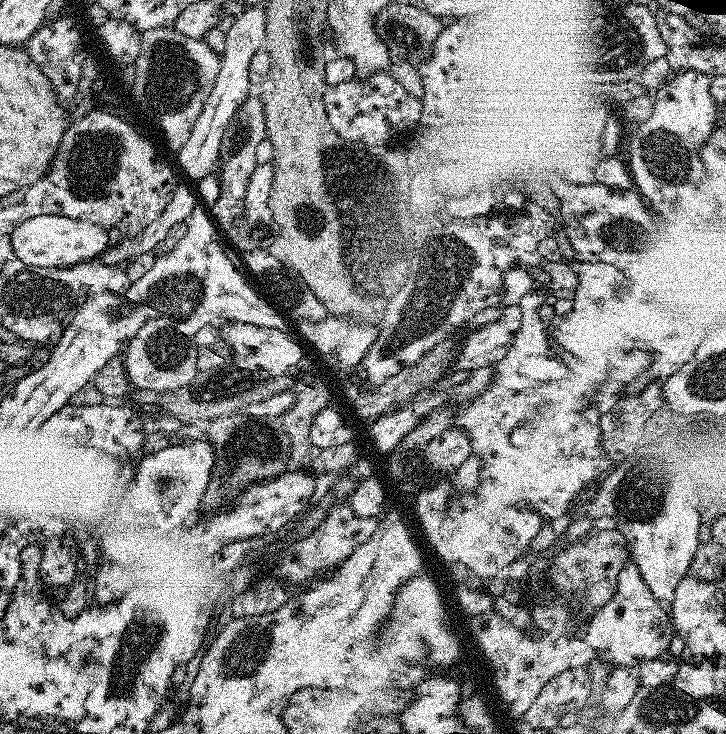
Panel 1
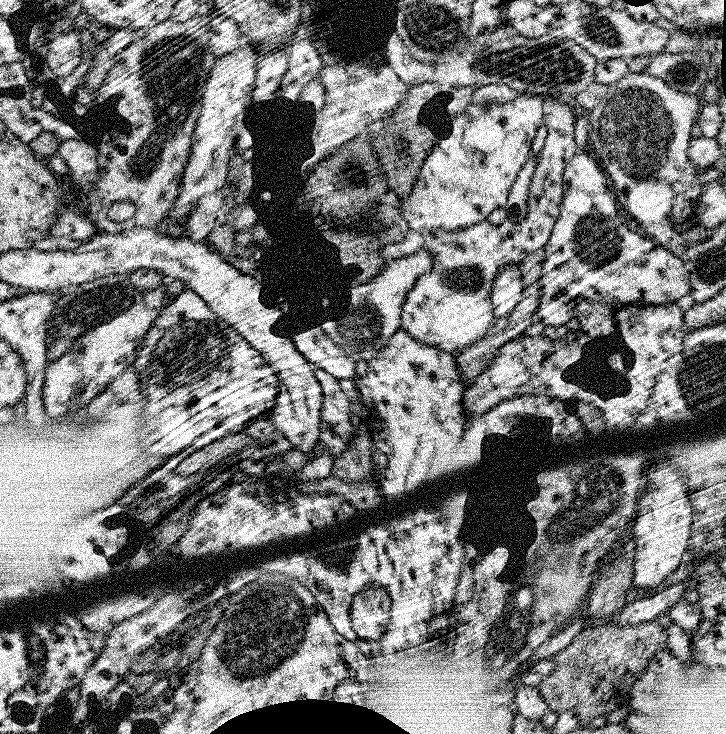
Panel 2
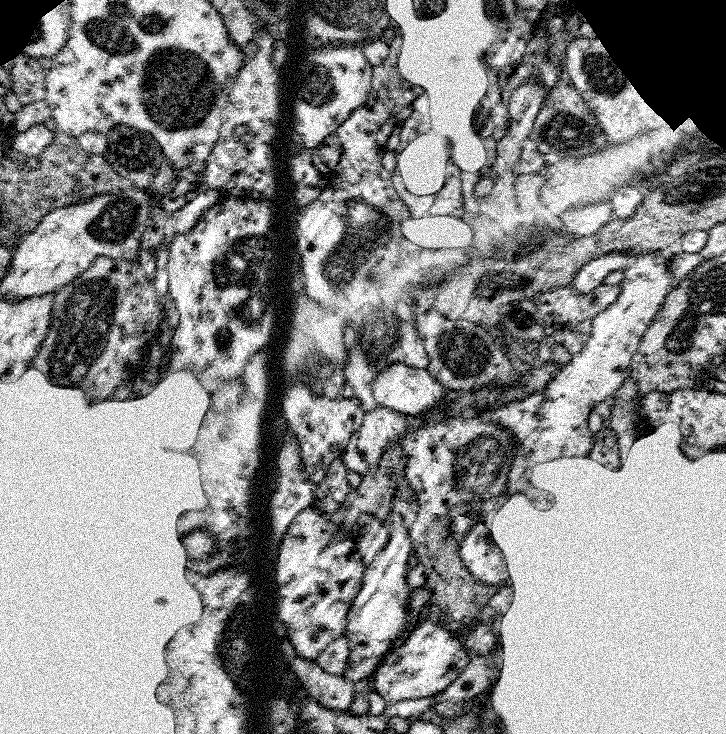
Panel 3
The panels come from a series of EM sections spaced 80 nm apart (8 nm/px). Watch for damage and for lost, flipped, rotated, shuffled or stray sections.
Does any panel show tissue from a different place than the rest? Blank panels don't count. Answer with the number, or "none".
none

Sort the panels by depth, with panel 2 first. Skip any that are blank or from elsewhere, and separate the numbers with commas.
2, 3, 1

